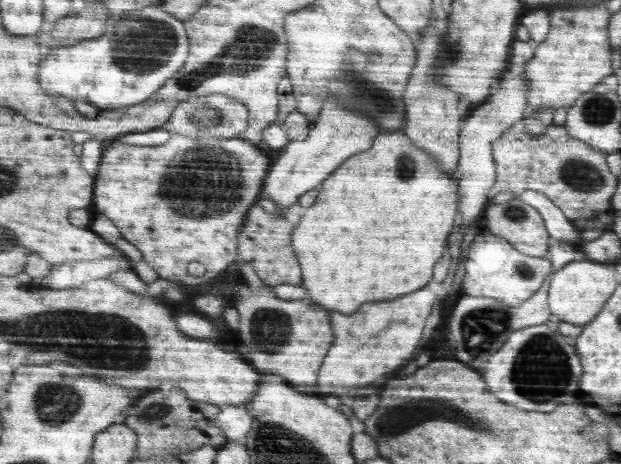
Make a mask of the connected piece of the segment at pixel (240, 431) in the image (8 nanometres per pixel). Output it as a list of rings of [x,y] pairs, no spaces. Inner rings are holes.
[[[225,405],[220,406],[220,411],[214,421],[229,441],[239,442],[244,440],[251,429],[253,418],[245,406]]]

